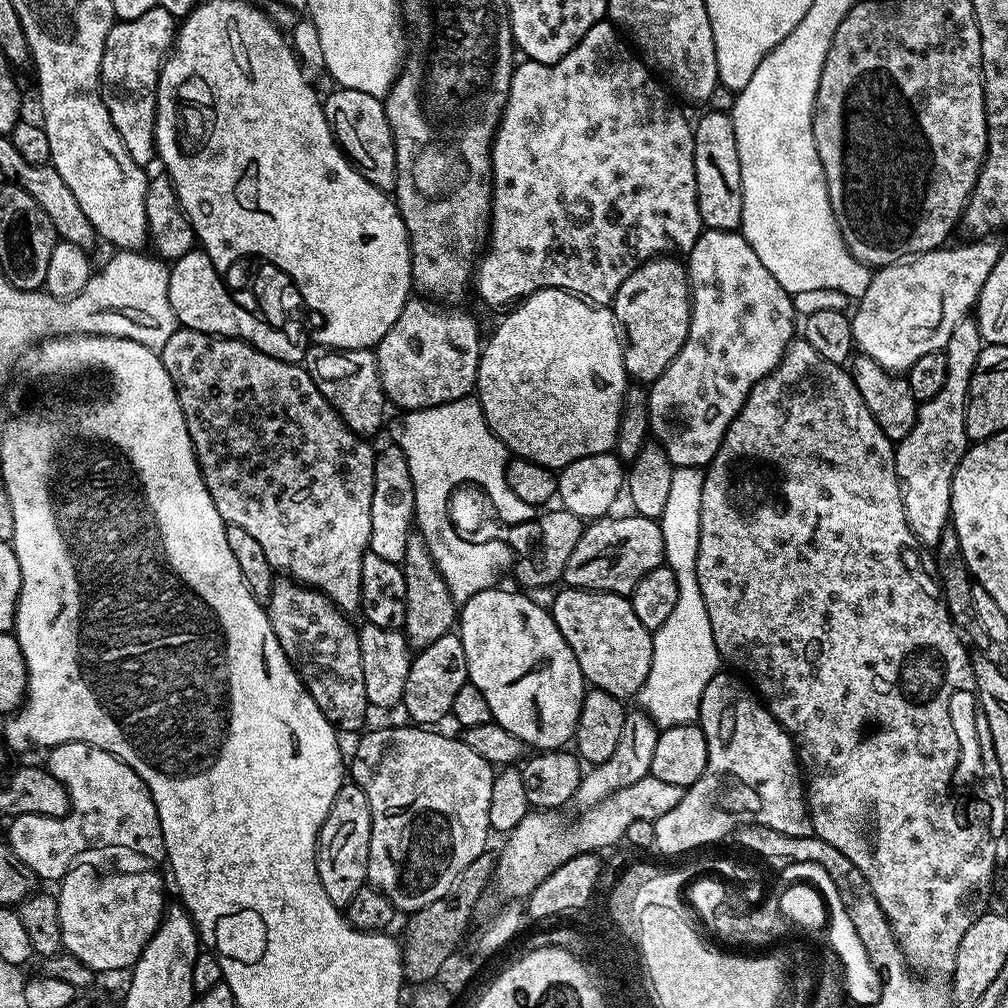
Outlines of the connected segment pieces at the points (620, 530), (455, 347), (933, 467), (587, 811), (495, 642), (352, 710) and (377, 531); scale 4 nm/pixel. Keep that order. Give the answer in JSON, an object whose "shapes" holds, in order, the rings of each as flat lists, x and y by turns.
{"shapes":[[[627,514,611,518,593,519,578,538,570,562,566,562,562,580,570,588,587,588,590,592,614,592,628,596,650,570,665,563,662,530,657,521]],[[409,298,398,322,386,330,374,351,378,362,378,374,382,390,389,405,397,404,400,410,433,408,446,402,465,399,475,389,476,375,480,365,482,336,480,328,472,316,464,312,435,312,433,301,428,298]],[[966,318,962,322,958,322,958,326,954,326,954,334,950,334,950,342,944,347,943,353,946,358,946,383,942,386,942,390,938,390,938,394,934,394,934,398,923,401,916,409,916,421,910,430,910,434,906,434,906,438,902,438,896,445,896,473,900,479,900,497,904,503,906,510,906,522,910,526,910,530,916,535,917,545,923,546,925,544,928,550,935,549,937,542,942,538,942,534,946,531,950,524,950,517,952,515,952,479,956,473,956,467,960,464,960,459,970,447,970,441,966,434,966,410,968,409,968,391,970,390,970,378,974,366,978,362,978,354,982,347,980,338,980,331,976,325,975,319]],[[650,774,634,782,634,786,626,786,610,794,601,804,584,808,573,824,567,824,556,810,529,811,528,816,518,822,516,829,507,833,505,840,508,841,496,856,495,879,508,880,508,892,512,895,509,897,527,897,528,893,536,888,536,884,545,880,562,862,583,852,599,853,600,848,621,843,626,830,630,830,630,822,654,822,662,818,662,814,674,810,674,806,682,802,685,791,682,786,674,786,674,782,662,782,662,778,654,778]],[[503,586,495,588,487,588,478,594,474,594,474,598,466,601,458,612,458,635,462,642,462,650,466,650,466,666,468,667,468,679,474,686,478,686,478,690,482,690,482,695,486,698,486,703,490,706,490,714,494,723,502,726,506,730,510,730,510,734,514,734,514,738,518,738,529,749,532,750,560,750,565,747,564,744,573,739,578,726,578,714,582,710,582,702,584,701,584,693,586,691,586,681,582,670,578,666,578,658,574,658,574,650,570,650,570,646,566,642,566,638,562,638,562,630,558,630,558,626,554,622,551,611,547,607,544,608,540,604,535,604,531,600,531,595,525,594,523,591,507,592]],[[291,578,273,579,266,611,278,646,282,646,292,669,300,676,314,702,318,702,332,727,341,733,359,733,365,727,364,719,370,713,370,705,366,698,366,678,362,678,357,625,352,625,348,621,351,619,327,596]],[[387,446,376,454,374,466,374,498,370,502,370,542,368,550,386,558,386,562,403,565,406,558,406,542,414,535,416,507,414,506,414,482,410,478,410,466,401,448]]]}

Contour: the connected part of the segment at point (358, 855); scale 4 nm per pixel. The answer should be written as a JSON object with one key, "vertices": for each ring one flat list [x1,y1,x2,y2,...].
{"vertices":[[345,782,334,798,334,806,330,806,330,814,326,814,326,822,320,828,320,842,316,845,316,865,318,878,322,878,322,886,330,897,330,902,337,906,346,906,358,894,358,890,365,887,368,880,368,851,370,850,370,830,372,829,372,815,370,802,363,788,354,782]]}

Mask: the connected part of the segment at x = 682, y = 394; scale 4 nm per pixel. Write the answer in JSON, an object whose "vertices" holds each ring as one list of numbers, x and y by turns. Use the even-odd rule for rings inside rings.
{"vertices":[[713,228,701,231,698,242,694,242,694,246,686,253,686,267,688,270,688,282,692,289,690,330,688,331,688,337,682,346,682,350,678,350,678,354,674,358,674,362,670,362,670,366,666,366,663,374,647,389,649,426,655,443,664,449,664,453,670,458,673,466,678,468,682,466,704,468,714,458,714,454,718,450,718,446,722,442,722,438,726,434,730,422,742,410,742,406,746,402,750,390,754,390,756,383,762,378,766,378,766,374,774,371,780,359,784,357,784,351,787,350,789,344,792,343,794,337,797,335,798,315,792,304,790,293,782,286,778,286,778,278,774,278,774,274,770,274,770,270,766,270,766,266,762,266,762,261,759,260,758,254,754,254,750,242,746,242,746,238,739,231,723,232,722,230,714,230]]}

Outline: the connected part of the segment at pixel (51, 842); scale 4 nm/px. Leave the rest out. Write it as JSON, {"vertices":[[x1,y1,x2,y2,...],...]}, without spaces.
{"vertices":[[66,742,51,749,47,753,46,767,57,782,68,791,67,816,18,816,11,821,6,843,12,855,20,859,32,872,33,877,59,882,65,873,73,867,74,861,82,852,91,848,125,848,128,852,137,852,148,860,165,859,162,826,158,818,158,806,154,806,154,798,138,778,138,774,126,762,122,762,114,754,102,750,98,746,90,746,86,742]]}

